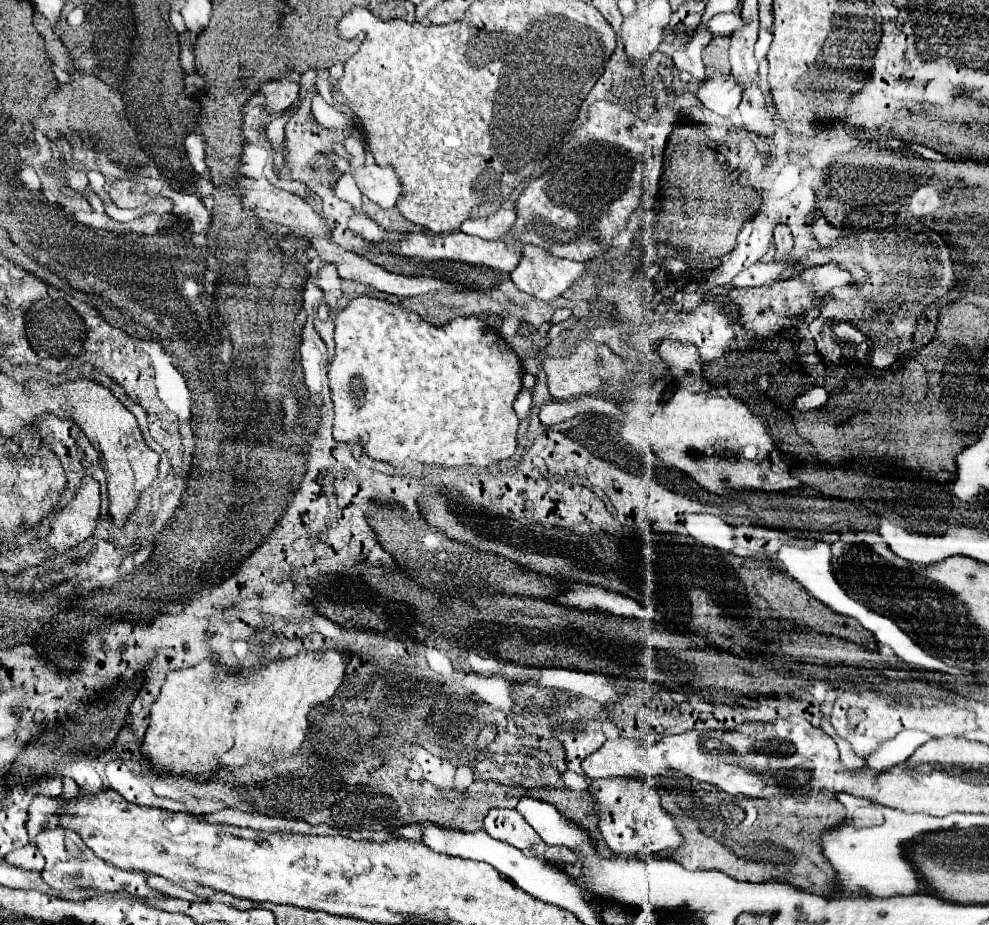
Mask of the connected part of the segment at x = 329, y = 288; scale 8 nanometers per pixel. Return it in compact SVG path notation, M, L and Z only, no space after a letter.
M325 264L317 272L317 276L311 274L309 278L315 282L315 286L319 286L323 290L325 302L333 308L335 306L335 300L341 296L341 288L337 286L337 266L335 264Z

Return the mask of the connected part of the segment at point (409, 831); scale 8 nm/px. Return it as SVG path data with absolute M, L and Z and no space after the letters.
M401 826L391 836L403 836L403 838L409 838L409 840L421 840L421 828L419 826Z

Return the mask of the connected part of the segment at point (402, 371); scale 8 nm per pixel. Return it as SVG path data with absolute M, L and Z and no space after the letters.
M371 296L355 298L343 312L335 318L335 358L329 366L329 386L333 390L335 404L335 422L333 422L333 438L337 442L357 442L363 446L365 454L375 460L385 460L393 464L397 470L413 472L421 464L437 464L437 466L489 466L499 460L509 458L517 448L517 430L519 418L513 410L513 402L521 390L521 362L517 354L505 344L505 340L491 328L487 328L477 316L455 318L449 324L437 328L413 312L405 312L385 300L377 300Z

